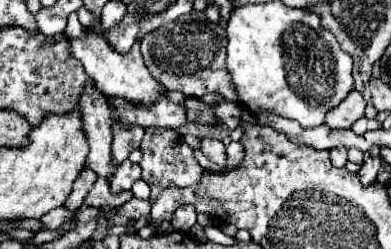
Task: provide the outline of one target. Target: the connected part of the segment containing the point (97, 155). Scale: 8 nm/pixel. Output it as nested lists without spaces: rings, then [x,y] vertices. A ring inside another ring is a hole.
[[[86,83],[80,93],[80,111],[84,119],[84,131],[90,143],[90,153],[86,157],[86,165],[94,169],[100,177],[112,177],[112,119],[110,107],[104,99],[104,93],[98,91],[96,83]]]

